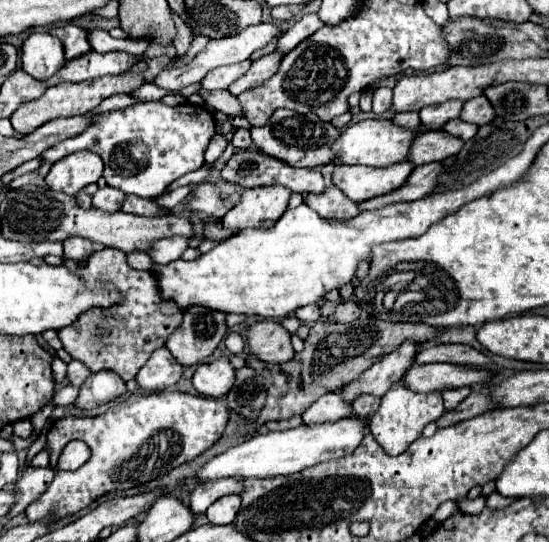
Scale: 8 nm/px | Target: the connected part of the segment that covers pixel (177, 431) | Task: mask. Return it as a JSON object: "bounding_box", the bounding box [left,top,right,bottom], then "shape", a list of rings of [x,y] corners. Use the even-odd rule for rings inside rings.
{"bounding_box":[25,391,229,521],"shape":[[[181,391],[129,395],[123,403],[109,407],[97,417],[63,417],[47,433],[47,443],[51,447],[49,467],[55,469],[55,479],[51,487],[25,509],[25,515],[29,521],[41,521],[55,511],[55,517],[61,519],[77,513],[105,493],[153,481],[209,449],[223,435],[227,421],[229,409],[221,399],[207,399]],[[73,439],[87,443],[91,459],[77,471],[59,471],[57,461],[61,449]]]}

